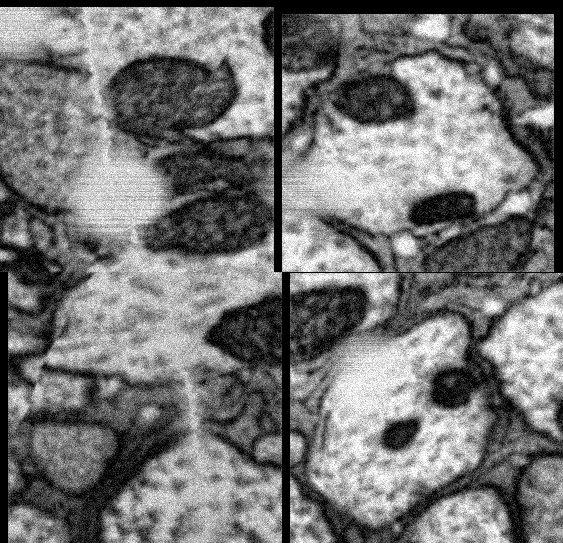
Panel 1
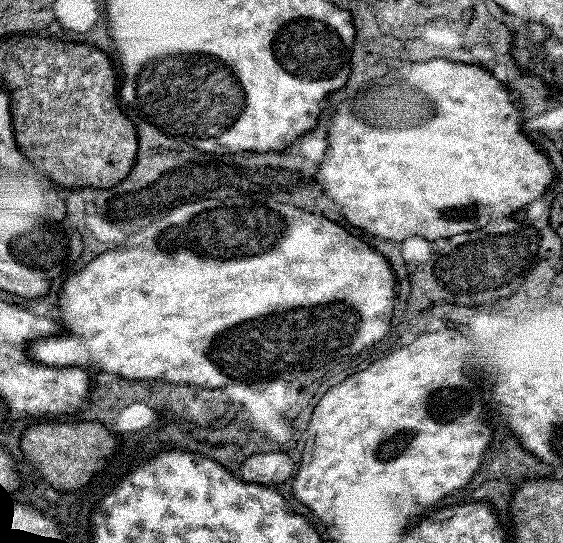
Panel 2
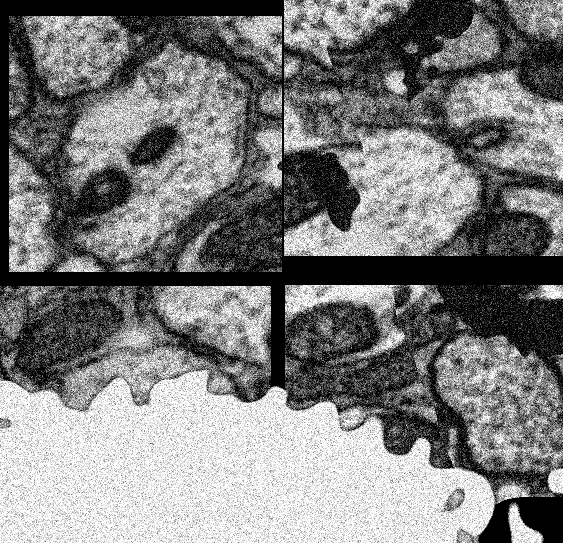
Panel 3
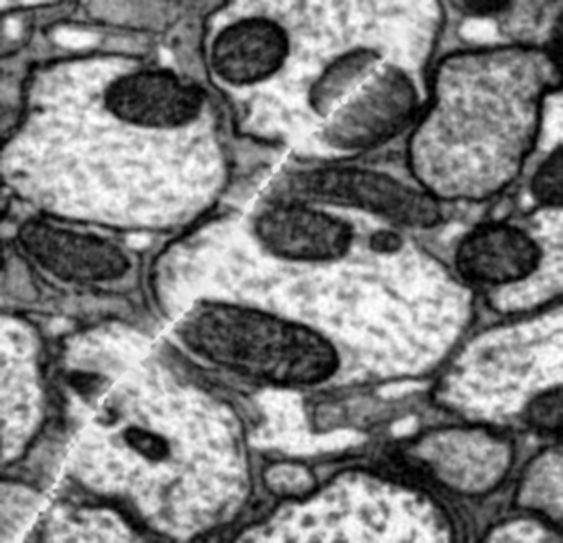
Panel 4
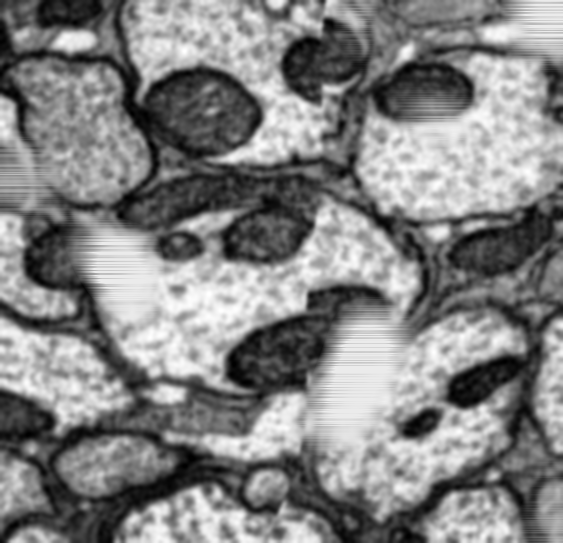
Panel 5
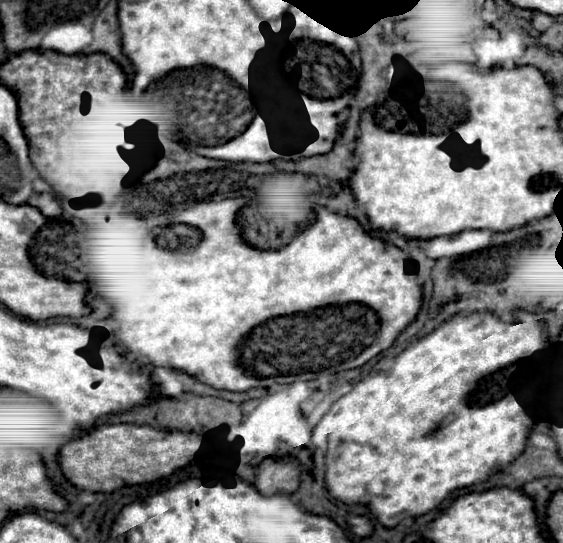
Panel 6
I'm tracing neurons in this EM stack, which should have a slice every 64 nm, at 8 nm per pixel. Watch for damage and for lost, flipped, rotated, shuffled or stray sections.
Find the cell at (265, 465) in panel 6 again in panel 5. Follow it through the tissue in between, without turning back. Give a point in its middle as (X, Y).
(267, 486)

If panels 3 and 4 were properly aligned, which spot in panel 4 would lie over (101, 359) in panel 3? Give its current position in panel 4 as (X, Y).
(106, 225)

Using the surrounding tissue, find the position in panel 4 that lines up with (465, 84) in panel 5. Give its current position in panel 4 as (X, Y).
(104, 89)

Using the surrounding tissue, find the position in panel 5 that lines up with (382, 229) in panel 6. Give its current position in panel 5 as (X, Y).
(393, 214)

